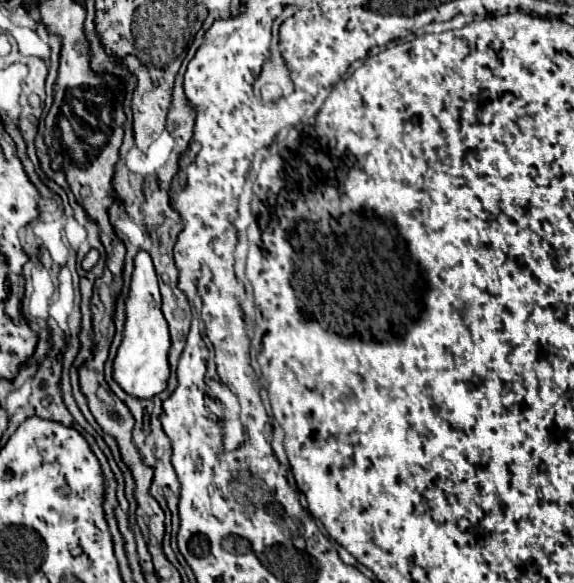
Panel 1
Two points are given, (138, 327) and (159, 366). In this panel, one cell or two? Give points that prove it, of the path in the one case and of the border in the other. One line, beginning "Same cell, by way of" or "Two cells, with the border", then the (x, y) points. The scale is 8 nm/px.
Same cell, by way of (149, 338)

